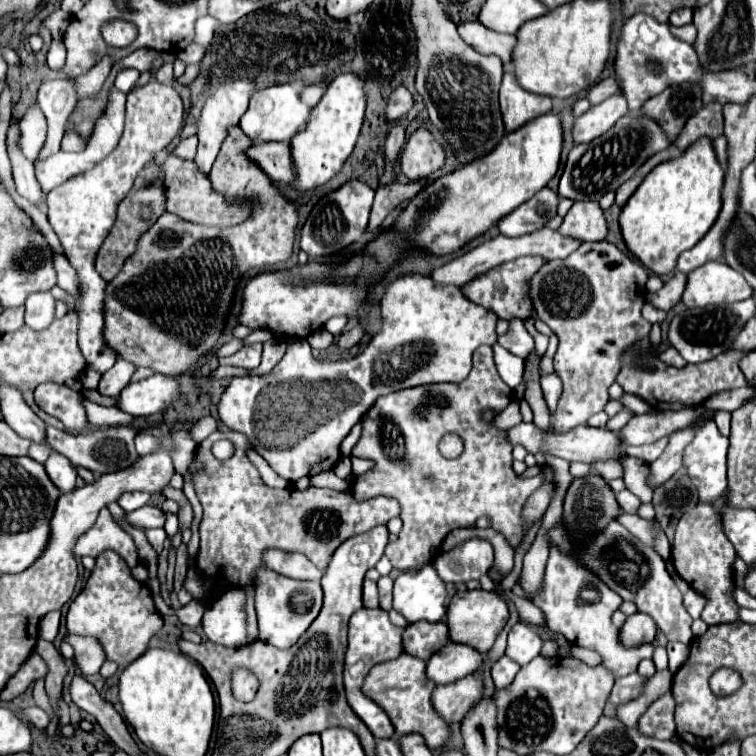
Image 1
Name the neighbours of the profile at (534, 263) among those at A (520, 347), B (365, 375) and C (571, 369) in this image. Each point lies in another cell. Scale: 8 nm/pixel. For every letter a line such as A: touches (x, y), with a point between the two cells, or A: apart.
A: touches (517, 317)
B: touches (478, 304)
C: touches (529, 288)

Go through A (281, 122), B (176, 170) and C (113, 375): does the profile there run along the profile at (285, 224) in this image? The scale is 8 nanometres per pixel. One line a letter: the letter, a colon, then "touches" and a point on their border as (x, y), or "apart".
A: touches (244, 133)
B: touches (224, 198)
C: touches (128, 361)

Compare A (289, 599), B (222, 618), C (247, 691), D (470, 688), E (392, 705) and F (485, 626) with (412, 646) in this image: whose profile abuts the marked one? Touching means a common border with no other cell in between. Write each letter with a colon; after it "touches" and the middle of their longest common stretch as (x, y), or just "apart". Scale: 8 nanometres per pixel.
A: apart
B: apart
C: apart
D: apart
E: touches (415, 655)
F: touches (447, 630)

